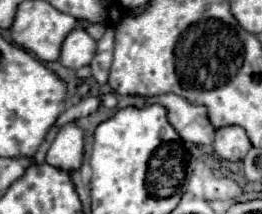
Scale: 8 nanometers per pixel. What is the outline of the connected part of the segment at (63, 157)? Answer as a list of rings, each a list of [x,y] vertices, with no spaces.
[[[67,123],[59,129],[45,163],[61,167],[65,171],[77,169],[83,163],[83,133],[75,123]]]

